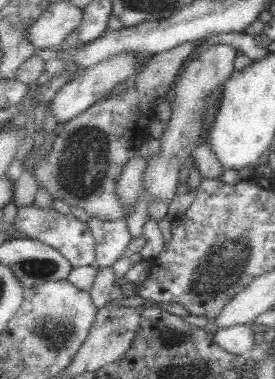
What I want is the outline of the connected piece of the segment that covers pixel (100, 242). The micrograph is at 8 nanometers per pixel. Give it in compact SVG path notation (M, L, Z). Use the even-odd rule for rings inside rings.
M89 219L86 226L95 240L95 264L99 267L111 267L117 259L129 255L127 246L132 239L123 219L102 222Z

